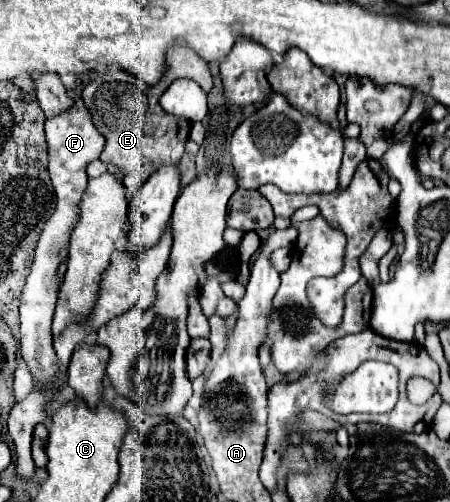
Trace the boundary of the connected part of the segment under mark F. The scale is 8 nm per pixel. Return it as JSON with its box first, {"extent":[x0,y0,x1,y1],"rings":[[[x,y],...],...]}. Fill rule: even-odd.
{"extent":[20,100,104,386],"rings":[[[78,100],[68,112],[46,120],[46,140],[48,140],[48,172],[56,192],[56,210],[46,222],[40,240],[36,244],[36,254],[32,262],[32,270],[26,278],[26,286],[20,298],[20,356],[24,358],[34,386],[52,384],[56,378],[56,352],[52,346],[52,314],[58,298],[58,254],[68,246],[72,226],[76,226],[76,218],[80,214],[80,198],[86,190],[88,176],[86,166],[96,160],[104,148],[104,138],[100,138],[98,130],[92,124],[90,112],[84,108],[84,102]]]}

